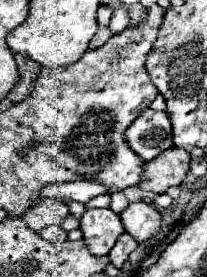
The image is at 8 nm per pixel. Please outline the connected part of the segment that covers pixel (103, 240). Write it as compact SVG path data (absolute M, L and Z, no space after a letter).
M110 208L86 210L80 220L80 230L88 250L96 256L104 256L112 250L116 240L124 234L120 216Z

